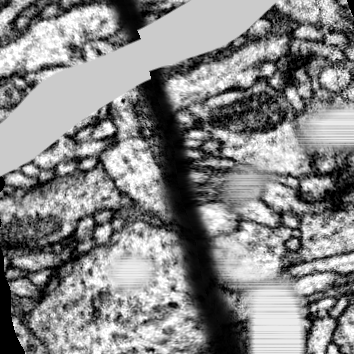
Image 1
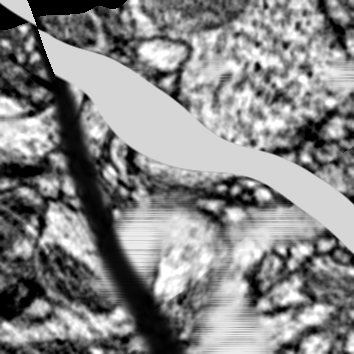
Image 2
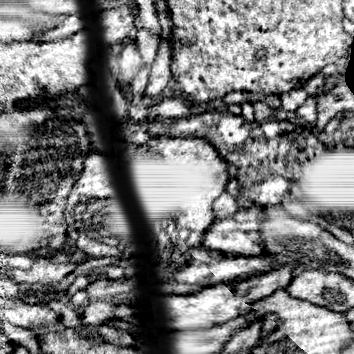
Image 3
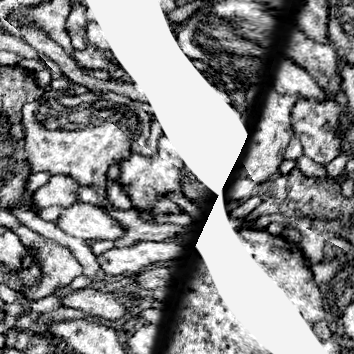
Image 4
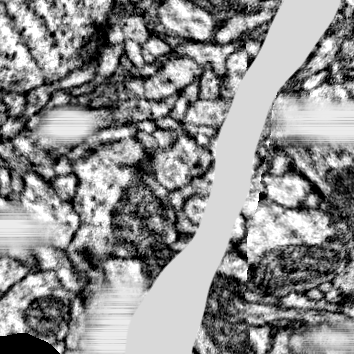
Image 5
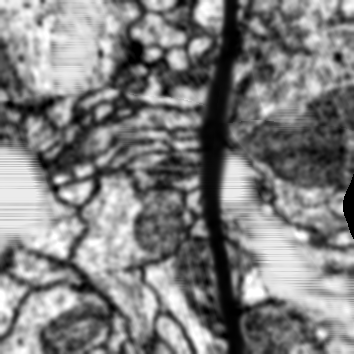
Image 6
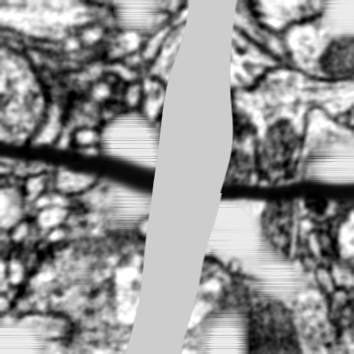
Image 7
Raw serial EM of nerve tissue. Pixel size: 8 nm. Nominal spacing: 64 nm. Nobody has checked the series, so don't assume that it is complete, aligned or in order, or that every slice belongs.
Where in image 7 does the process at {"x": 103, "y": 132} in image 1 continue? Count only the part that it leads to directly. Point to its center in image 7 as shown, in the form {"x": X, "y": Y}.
{"x": 153, "y": 99}

